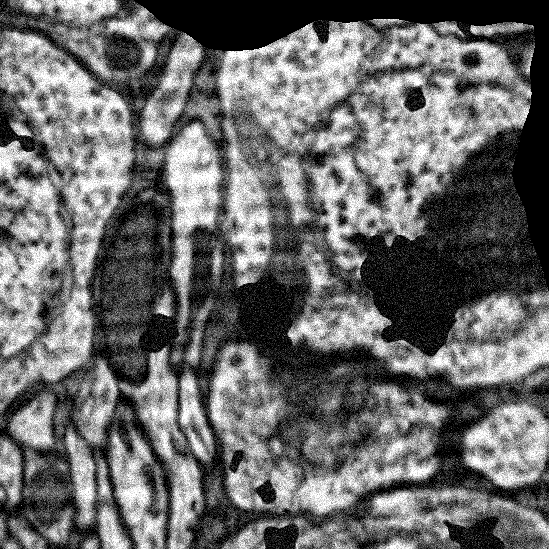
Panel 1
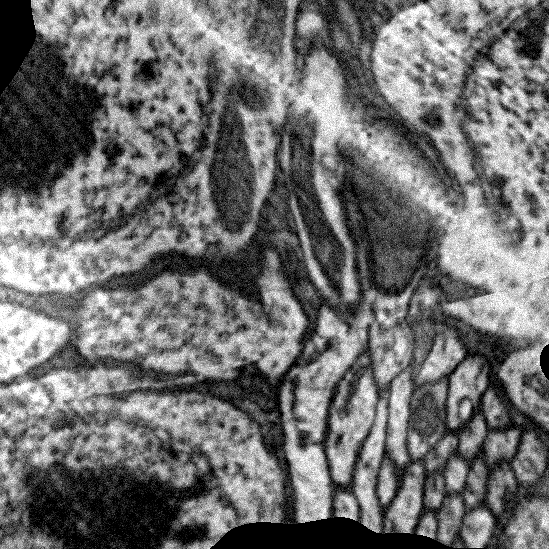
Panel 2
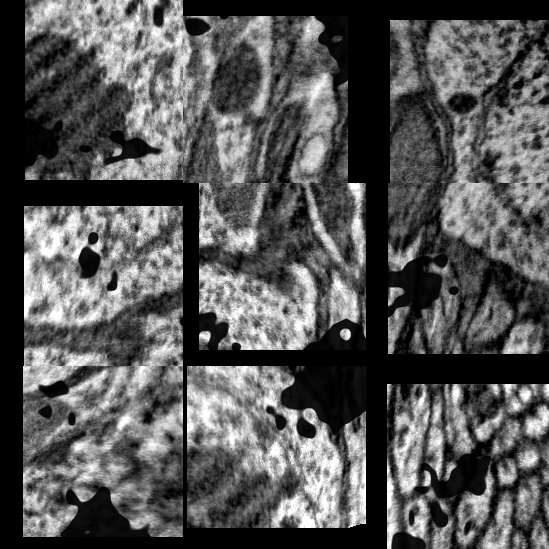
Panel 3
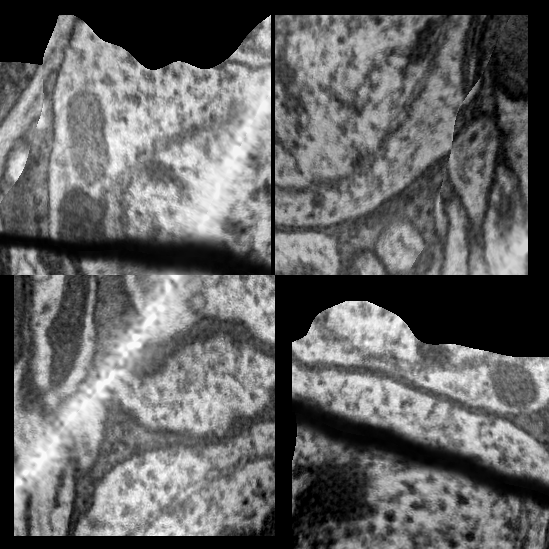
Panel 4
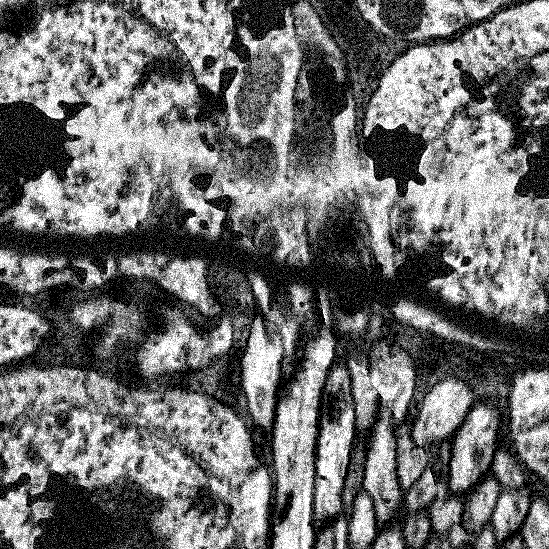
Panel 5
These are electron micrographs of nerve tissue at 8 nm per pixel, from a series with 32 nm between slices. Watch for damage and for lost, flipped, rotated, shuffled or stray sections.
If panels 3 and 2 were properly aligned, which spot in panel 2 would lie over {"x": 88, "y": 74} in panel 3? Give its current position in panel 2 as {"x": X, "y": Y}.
{"x": 51, "y": 68}

